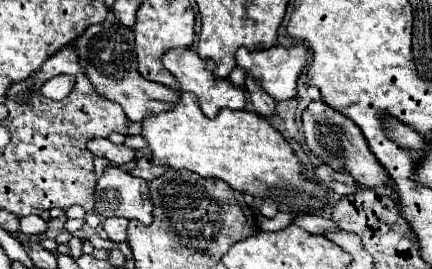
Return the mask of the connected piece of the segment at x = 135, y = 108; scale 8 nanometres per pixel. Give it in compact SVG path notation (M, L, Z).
M106 20L102 24L88 26L84 34L78 36L70 46L76 50L80 58L80 66L84 74L88 76L88 80L92 82L94 90L102 98L108 98L120 104L132 122L140 122L140 118L144 118L146 112L156 114L160 110L168 110L168 106L176 102L178 90L162 86L158 82L150 82L144 76L140 76L140 72L136 70L132 28L126 28L114 20Z

